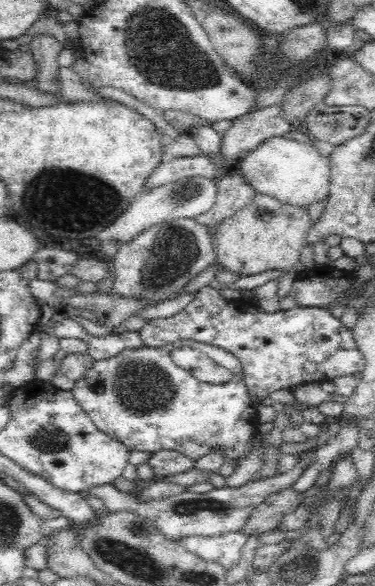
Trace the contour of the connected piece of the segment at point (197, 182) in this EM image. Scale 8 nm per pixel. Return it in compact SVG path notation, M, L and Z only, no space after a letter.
M200 176L179 179L177 182L162 186L162 188L156 188L152 192L141 191L132 200L130 208L114 220L114 224L110 226L111 235L109 236L119 244L124 244L138 232L142 232L154 224L176 218L196 219L196 216L207 212L216 204L217 194L218 186L215 178L208 179Z

